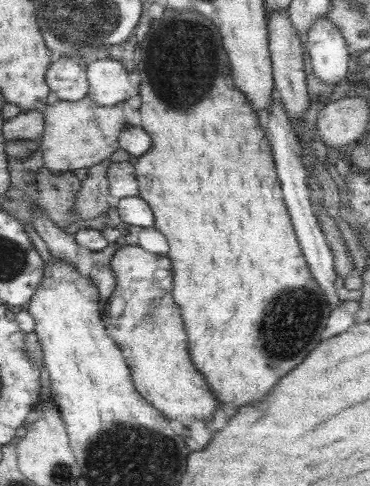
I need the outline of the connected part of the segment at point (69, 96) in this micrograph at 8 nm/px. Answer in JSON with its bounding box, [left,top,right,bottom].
[45,59,89,103]

